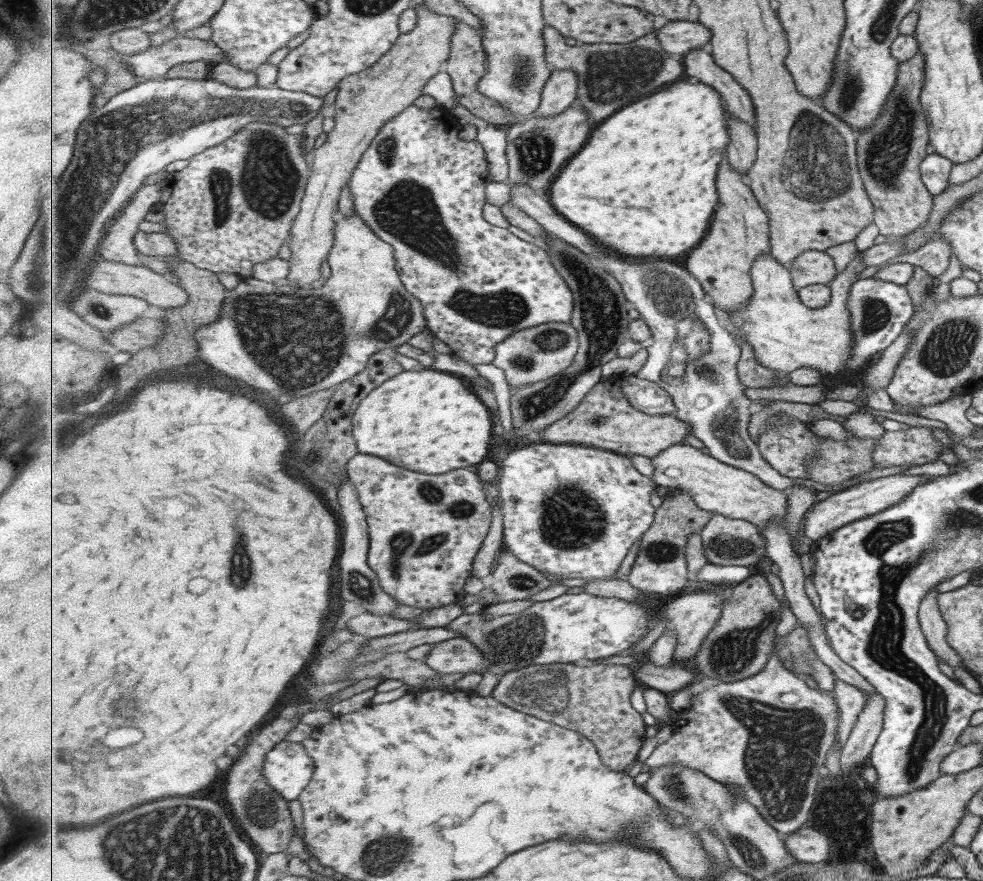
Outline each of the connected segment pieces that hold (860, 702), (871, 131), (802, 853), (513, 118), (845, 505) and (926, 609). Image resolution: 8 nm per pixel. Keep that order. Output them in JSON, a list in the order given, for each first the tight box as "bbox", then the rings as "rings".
[{"bbox":[831,679,867,750],"rings":[[[839,679],[836,680],[831,692],[839,708],[839,724],[834,746],[841,750],[867,698],[861,689]]]},{"bbox":[857,53,933,239],"rings":[[[923,53],[903,62],[898,62],[896,71],[895,86],[889,91],[889,96],[885,97],[885,103],[875,117],[871,126],[865,130],[859,130],[857,134],[857,166],[861,166],[861,178],[868,198],[873,205],[873,224],[877,227],[878,234],[890,239],[903,237],[915,229],[921,228],[928,219],[933,205],[932,196],[923,186],[920,179],[919,164],[925,154],[928,145],[928,132],[925,111],[921,109],[919,94],[924,83],[924,62]]]},{"bbox":[783,826,829,864],"rings":[[[805,826],[783,837],[791,855],[797,857],[801,863],[822,864],[829,856],[827,836],[817,830]]]},{"bbox":[444,18,519,130],"rings":[[[459,18],[458,24],[455,26],[456,36],[453,38],[451,54],[444,70],[452,77],[455,92],[457,92],[457,100],[477,118],[483,118],[485,122],[489,122],[495,128],[508,130],[519,121],[517,115],[503,107],[499,101],[489,98],[479,91],[479,82],[488,72],[487,51],[485,51],[482,34],[469,24],[459,20]]]},{"bbox":[802,473,932,541],"rings":[[[903,473],[891,474],[869,480],[869,482],[863,482],[862,484],[858,483],[839,492],[818,495],[804,517],[802,532],[812,541],[816,541],[841,526],[883,513],[891,506],[902,502],[915,487],[929,483],[931,478],[932,476],[927,474],[914,476]]]},{"bbox":[916,588,965,668],"rings":[[[931,588],[921,597],[921,603],[919,603],[916,615],[921,632],[925,637],[927,646],[937,658],[942,659],[950,667],[958,666],[965,668],[963,662],[961,662],[961,658],[955,654],[955,650],[945,642],[947,630],[937,608],[937,601],[935,601],[937,594],[935,588]]]}]

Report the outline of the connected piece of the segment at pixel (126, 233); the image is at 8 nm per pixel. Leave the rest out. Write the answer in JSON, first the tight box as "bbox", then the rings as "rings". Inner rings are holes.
{"bbox":[98,185,161,264],"rings":[[[145,185],[131,198],[127,208],[121,212],[121,218],[113,220],[109,234],[101,240],[98,252],[105,260],[137,264],[141,254],[133,246],[133,238],[139,230],[139,224],[145,220],[147,212],[158,209],[161,192],[158,185]]]}

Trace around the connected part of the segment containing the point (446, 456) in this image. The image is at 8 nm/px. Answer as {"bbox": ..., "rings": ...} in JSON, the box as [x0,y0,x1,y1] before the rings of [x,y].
{"bbox":[354,368,493,474],"rings":[[[425,368],[421,371],[404,370],[369,393],[355,413],[354,437],[359,453],[381,454],[383,458],[389,458],[389,462],[399,460],[397,466],[421,474],[445,474],[465,466],[476,469],[489,454],[493,426],[487,406],[463,384],[461,378],[445,371]]]}

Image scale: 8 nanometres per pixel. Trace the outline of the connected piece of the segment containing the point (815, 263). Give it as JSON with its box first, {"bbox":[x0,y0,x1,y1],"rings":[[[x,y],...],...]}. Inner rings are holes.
{"bbox":[789,250,838,289],"rings":[[[808,250],[793,260],[789,266],[794,286],[798,289],[810,285],[829,285],[838,272],[825,251]]]}

